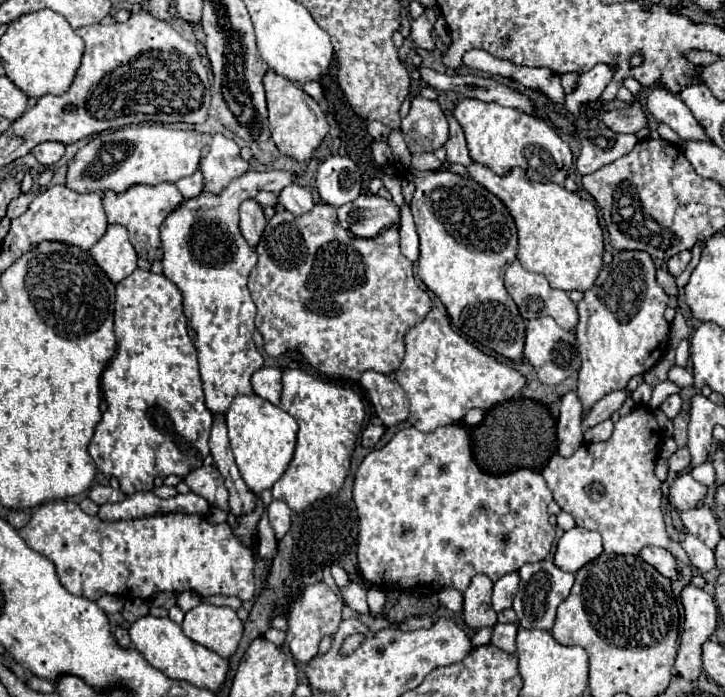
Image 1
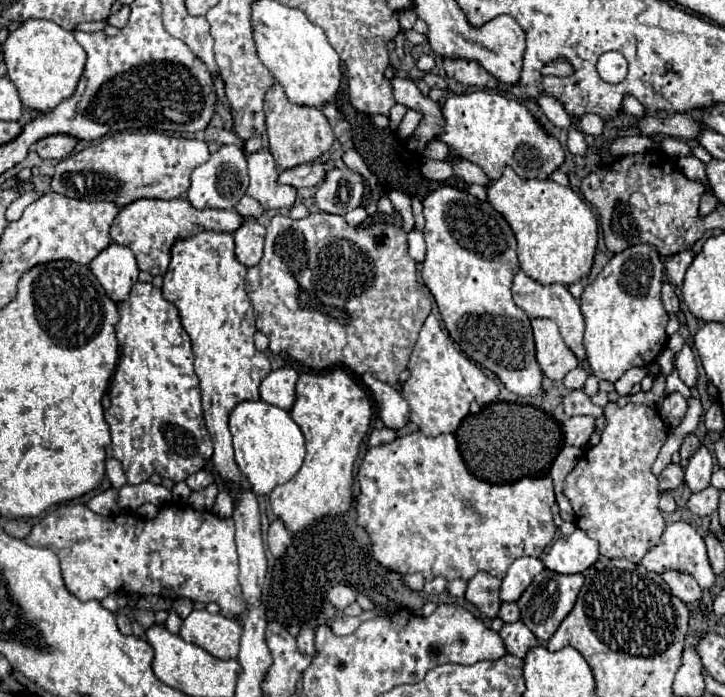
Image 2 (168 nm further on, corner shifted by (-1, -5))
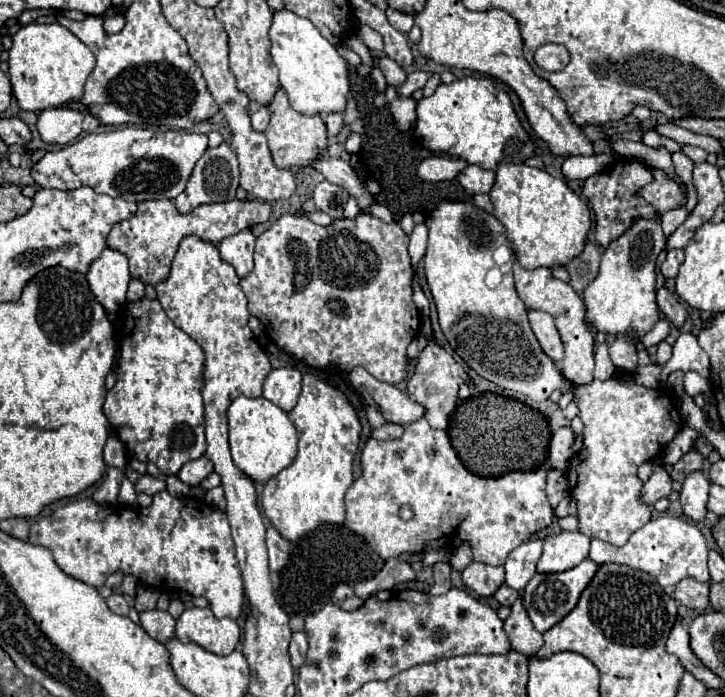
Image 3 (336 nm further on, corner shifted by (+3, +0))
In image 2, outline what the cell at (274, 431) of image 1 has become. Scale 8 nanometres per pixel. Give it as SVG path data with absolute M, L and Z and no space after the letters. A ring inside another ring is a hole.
M263 400L241 402L229 416L229 430L233 434L235 462L251 484L253 492L259 496L269 494L275 486L291 480L303 464L303 434L287 410L271 406Z

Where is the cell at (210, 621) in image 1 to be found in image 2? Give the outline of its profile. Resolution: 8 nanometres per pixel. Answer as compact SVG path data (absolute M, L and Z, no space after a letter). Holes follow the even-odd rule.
M193 610L181 626L181 638L197 644L209 654L229 660L239 654L241 624L223 614L209 614L207 610Z

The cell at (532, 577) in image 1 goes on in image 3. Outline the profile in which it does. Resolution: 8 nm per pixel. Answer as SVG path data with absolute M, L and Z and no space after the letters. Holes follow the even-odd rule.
M585 559L581 565L577 565L569 571L563 571L563 573L535 573L523 591L525 607L527 607L527 613L529 613L535 629L545 633L555 623L559 623L565 615L569 615L571 609L577 605L583 589L589 585L593 575L597 573L597 569L599 569L599 563Z

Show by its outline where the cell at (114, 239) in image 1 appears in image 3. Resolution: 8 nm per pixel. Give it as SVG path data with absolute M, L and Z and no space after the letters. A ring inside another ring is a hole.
M105 249L87 273L87 283L95 299L103 305L107 313L119 311L127 305L125 293L127 293L129 281L131 281L131 275L129 275L127 257L111 249Z

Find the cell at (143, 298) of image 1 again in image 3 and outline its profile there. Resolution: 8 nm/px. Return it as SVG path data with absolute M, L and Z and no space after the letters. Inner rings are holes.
M141 299L123 311L121 359L117 383L107 393L103 415L131 457L153 461L163 475L175 475L187 461L199 459L205 445L203 425L203 367L205 351L173 325L159 301Z

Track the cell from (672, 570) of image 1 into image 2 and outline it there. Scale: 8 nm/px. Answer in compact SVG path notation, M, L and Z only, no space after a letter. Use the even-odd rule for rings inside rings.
M665 570L661 578L669 584L671 594L681 598L685 604L693 604L701 598L701 588L691 574L685 574L679 570Z

